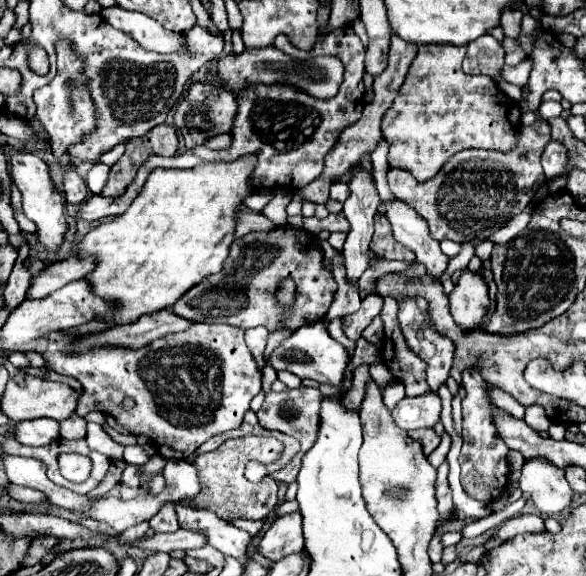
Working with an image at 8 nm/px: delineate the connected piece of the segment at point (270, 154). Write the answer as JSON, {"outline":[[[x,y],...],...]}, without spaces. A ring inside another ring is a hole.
{"outline":[[[344,25],[344,27],[332,31],[326,37],[318,37],[316,47],[312,51],[294,49],[288,43],[288,39],[280,37],[280,35],[276,37],[274,47],[282,49],[282,53],[286,53],[286,55],[292,55],[294,59],[298,59],[298,55],[304,55],[302,61],[308,61],[310,57],[320,57],[320,55],[338,57],[342,61],[344,69],[346,69],[344,83],[340,85],[338,95],[332,97],[330,101],[316,101],[316,97],[300,93],[298,89],[290,89],[290,85],[250,85],[250,87],[246,87],[238,93],[238,113],[236,113],[234,125],[232,125],[232,145],[224,151],[210,151],[206,147],[194,147],[194,149],[184,153],[184,167],[196,167],[196,165],[206,163],[206,161],[234,161],[234,159],[244,157],[244,155],[254,155],[258,159],[258,165],[254,167],[254,173],[250,175],[250,187],[252,189],[272,189],[272,187],[290,189],[292,185],[294,185],[294,189],[302,189],[304,185],[316,181],[322,175],[326,153],[334,147],[340,133],[360,119],[362,109],[364,109],[364,89],[360,89],[360,83],[362,83],[362,77],[364,77],[364,47],[362,47],[362,41],[360,41],[360,37],[356,37],[356,33],[350,25]]]}

